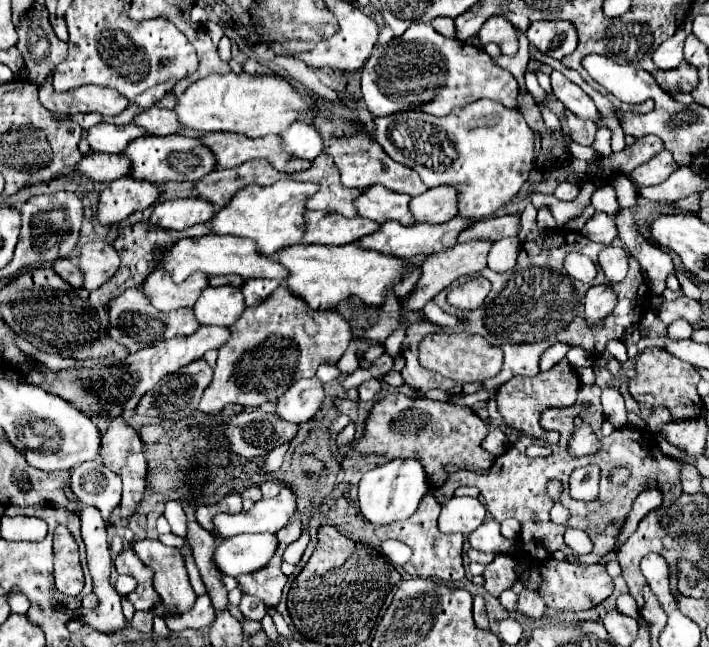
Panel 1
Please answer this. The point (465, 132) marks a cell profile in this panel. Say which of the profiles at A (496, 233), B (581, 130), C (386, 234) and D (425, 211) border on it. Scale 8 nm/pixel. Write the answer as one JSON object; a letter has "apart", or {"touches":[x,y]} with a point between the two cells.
{"A":{"touches":[488,217]},"B":"apart","C":{"touches":[464,218]},"D":{"touches":[452,189]}}

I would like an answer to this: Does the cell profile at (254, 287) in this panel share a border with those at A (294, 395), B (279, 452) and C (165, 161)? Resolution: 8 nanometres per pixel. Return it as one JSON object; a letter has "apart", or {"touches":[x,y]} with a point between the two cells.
{"A":"apart","B":"apart","C":"apart"}

